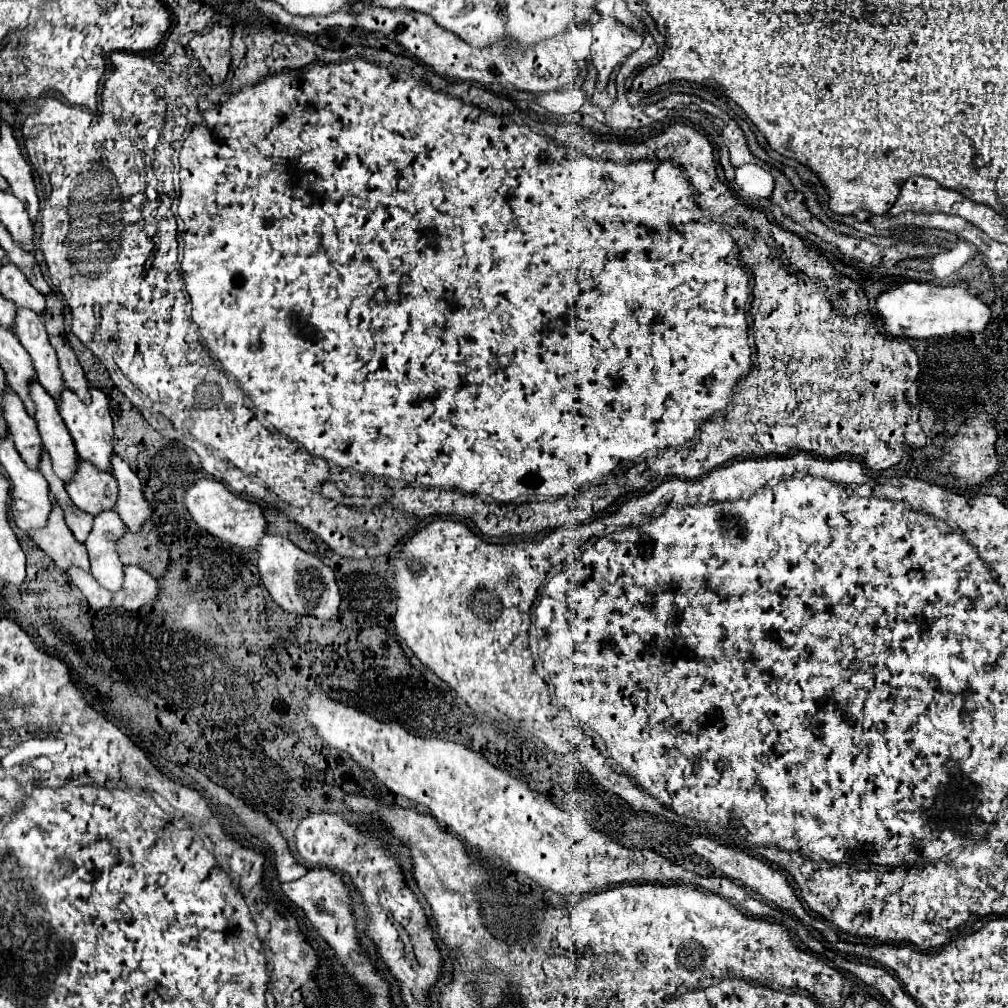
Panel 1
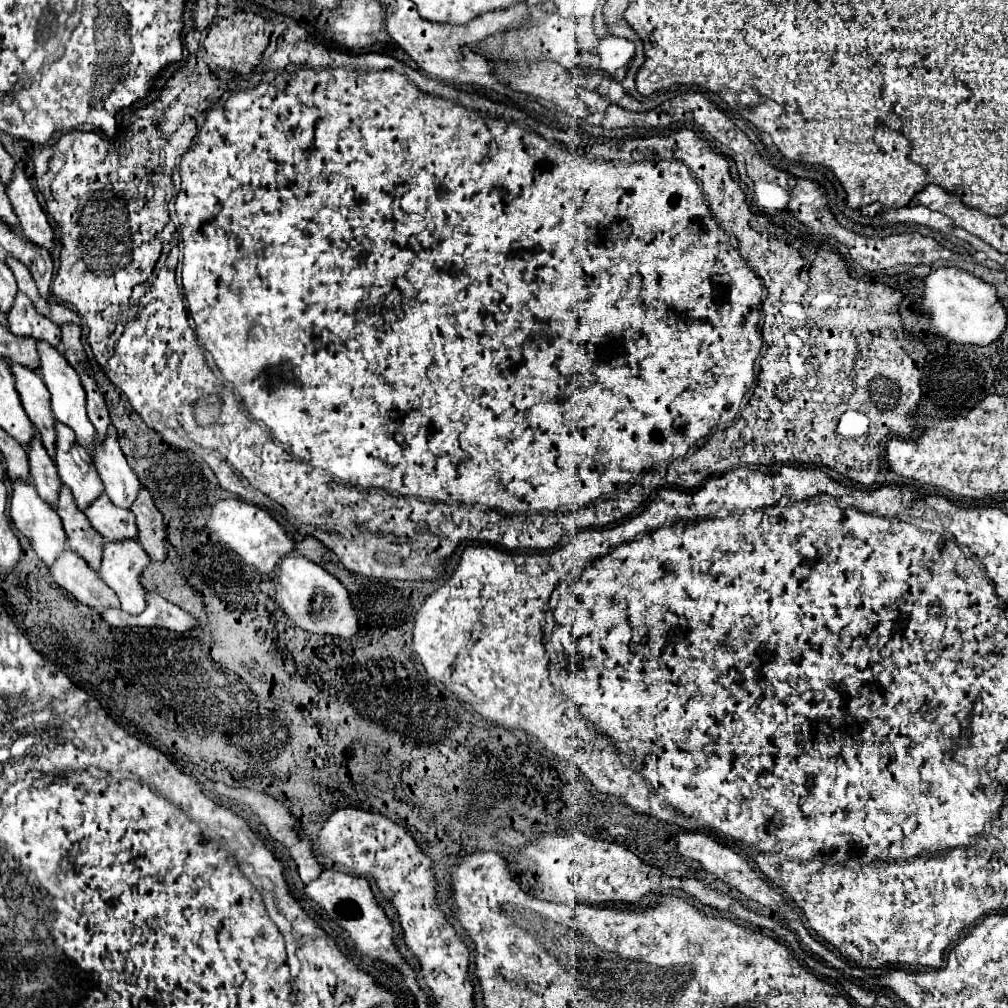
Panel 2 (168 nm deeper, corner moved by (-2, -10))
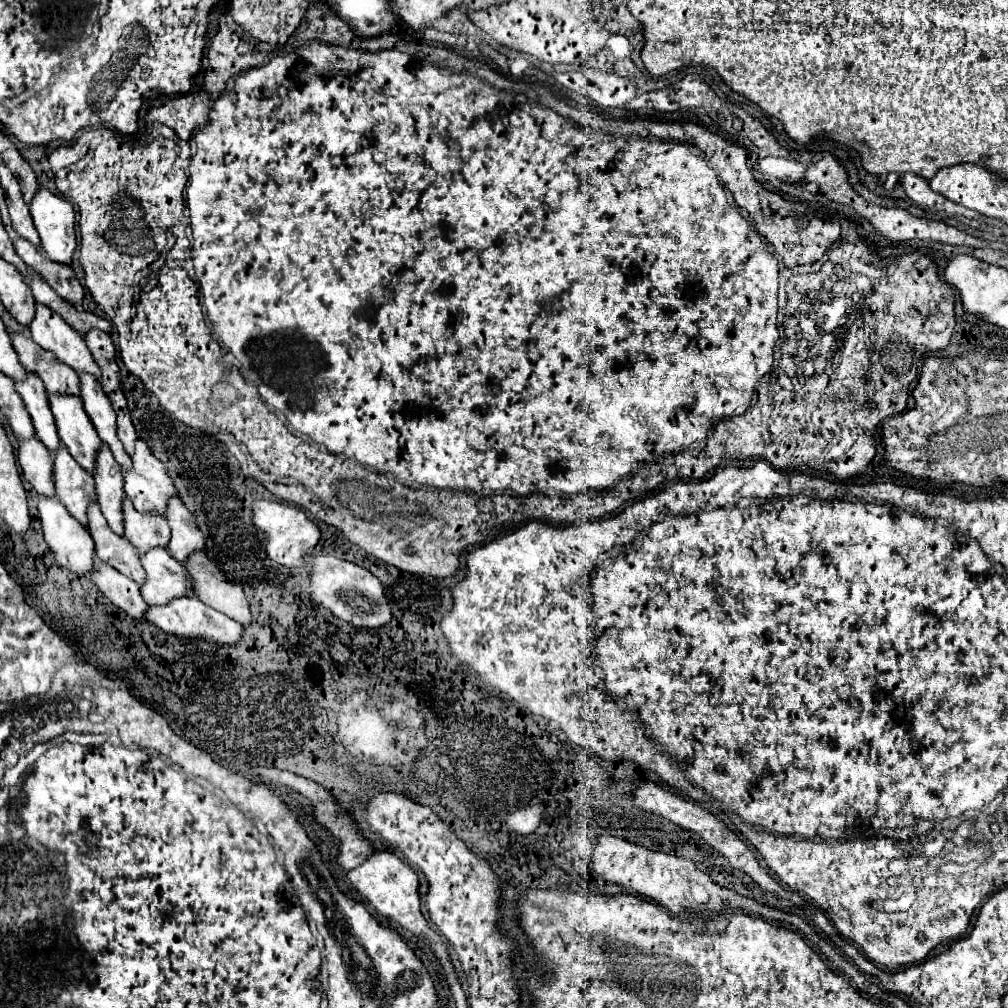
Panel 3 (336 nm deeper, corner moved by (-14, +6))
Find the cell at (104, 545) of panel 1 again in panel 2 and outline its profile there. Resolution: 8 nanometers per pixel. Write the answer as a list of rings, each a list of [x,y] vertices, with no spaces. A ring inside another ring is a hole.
[[[109,540],[103,544],[99,576],[117,594],[121,610],[139,614],[145,608],[145,590],[139,574],[149,564],[147,552],[135,540]]]

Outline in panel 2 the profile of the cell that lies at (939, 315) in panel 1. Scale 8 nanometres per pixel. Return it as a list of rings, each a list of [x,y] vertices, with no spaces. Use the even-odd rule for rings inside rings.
[[[939,268],[925,278],[925,292],[919,304],[919,314],[929,318],[929,330],[937,338],[945,338],[957,344],[987,346],[1001,336],[1007,324],[1007,312],[997,300],[995,288],[959,268]]]

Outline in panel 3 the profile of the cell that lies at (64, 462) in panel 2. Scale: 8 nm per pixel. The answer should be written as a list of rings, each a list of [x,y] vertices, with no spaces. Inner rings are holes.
[[[103,444],[97,454],[97,472],[93,478],[103,516],[107,518],[111,530],[123,536],[123,500],[125,500],[123,472],[121,466],[111,456],[107,444]]]

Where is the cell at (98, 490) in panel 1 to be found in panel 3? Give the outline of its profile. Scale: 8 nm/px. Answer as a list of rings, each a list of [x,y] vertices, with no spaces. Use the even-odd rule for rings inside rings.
[[[125,500],[125,538],[143,554],[157,546],[167,548],[171,530],[163,516],[139,514],[131,500]]]

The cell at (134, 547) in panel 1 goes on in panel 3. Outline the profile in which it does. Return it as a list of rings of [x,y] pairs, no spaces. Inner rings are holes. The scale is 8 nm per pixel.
[[[205,552],[191,554],[185,566],[195,580],[195,592],[201,602],[241,624],[251,624],[251,610],[241,584],[229,582]]]

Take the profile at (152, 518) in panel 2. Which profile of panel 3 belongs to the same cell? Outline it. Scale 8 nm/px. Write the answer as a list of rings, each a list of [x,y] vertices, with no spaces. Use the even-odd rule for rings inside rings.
[[[177,498],[169,502],[167,522],[171,526],[171,542],[167,550],[179,562],[187,562],[191,552],[199,552],[205,548],[203,532],[197,528],[193,514],[185,508],[185,504]]]

